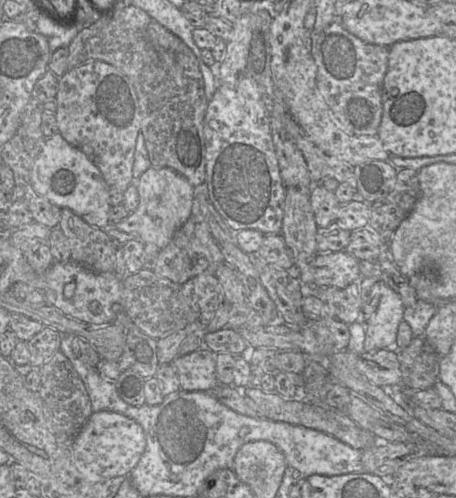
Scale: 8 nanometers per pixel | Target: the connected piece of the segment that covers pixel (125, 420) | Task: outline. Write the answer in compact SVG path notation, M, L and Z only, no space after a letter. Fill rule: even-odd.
M93 412L71 444L75 466L90 481L127 477L138 464L146 448L140 424L120 413Z

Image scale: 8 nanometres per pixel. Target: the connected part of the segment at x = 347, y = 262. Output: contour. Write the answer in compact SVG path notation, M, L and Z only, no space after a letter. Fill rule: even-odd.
M345 251L339 252L328 252L328 253L318 253L312 260L312 269L313 269L313 284L304 284L304 285L315 285L320 288L326 288L328 286L334 286L337 288L346 288L354 282L359 282L362 278L360 272L360 260L348 254Z

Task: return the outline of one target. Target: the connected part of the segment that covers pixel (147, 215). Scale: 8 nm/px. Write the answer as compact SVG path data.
M169 168L147 169L137 180L134 179L139 195L139 205L133 213L112 224L125 233L135 233L143 243L155 244L159 249L165 248L175 232L188 220L194 201L194 187L180 174Z

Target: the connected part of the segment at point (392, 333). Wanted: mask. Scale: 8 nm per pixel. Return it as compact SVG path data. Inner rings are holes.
M388 285L383 286L378 306L365 322L365 352L395 347L398 328L404 320L404 309L405 305L400 295Z

